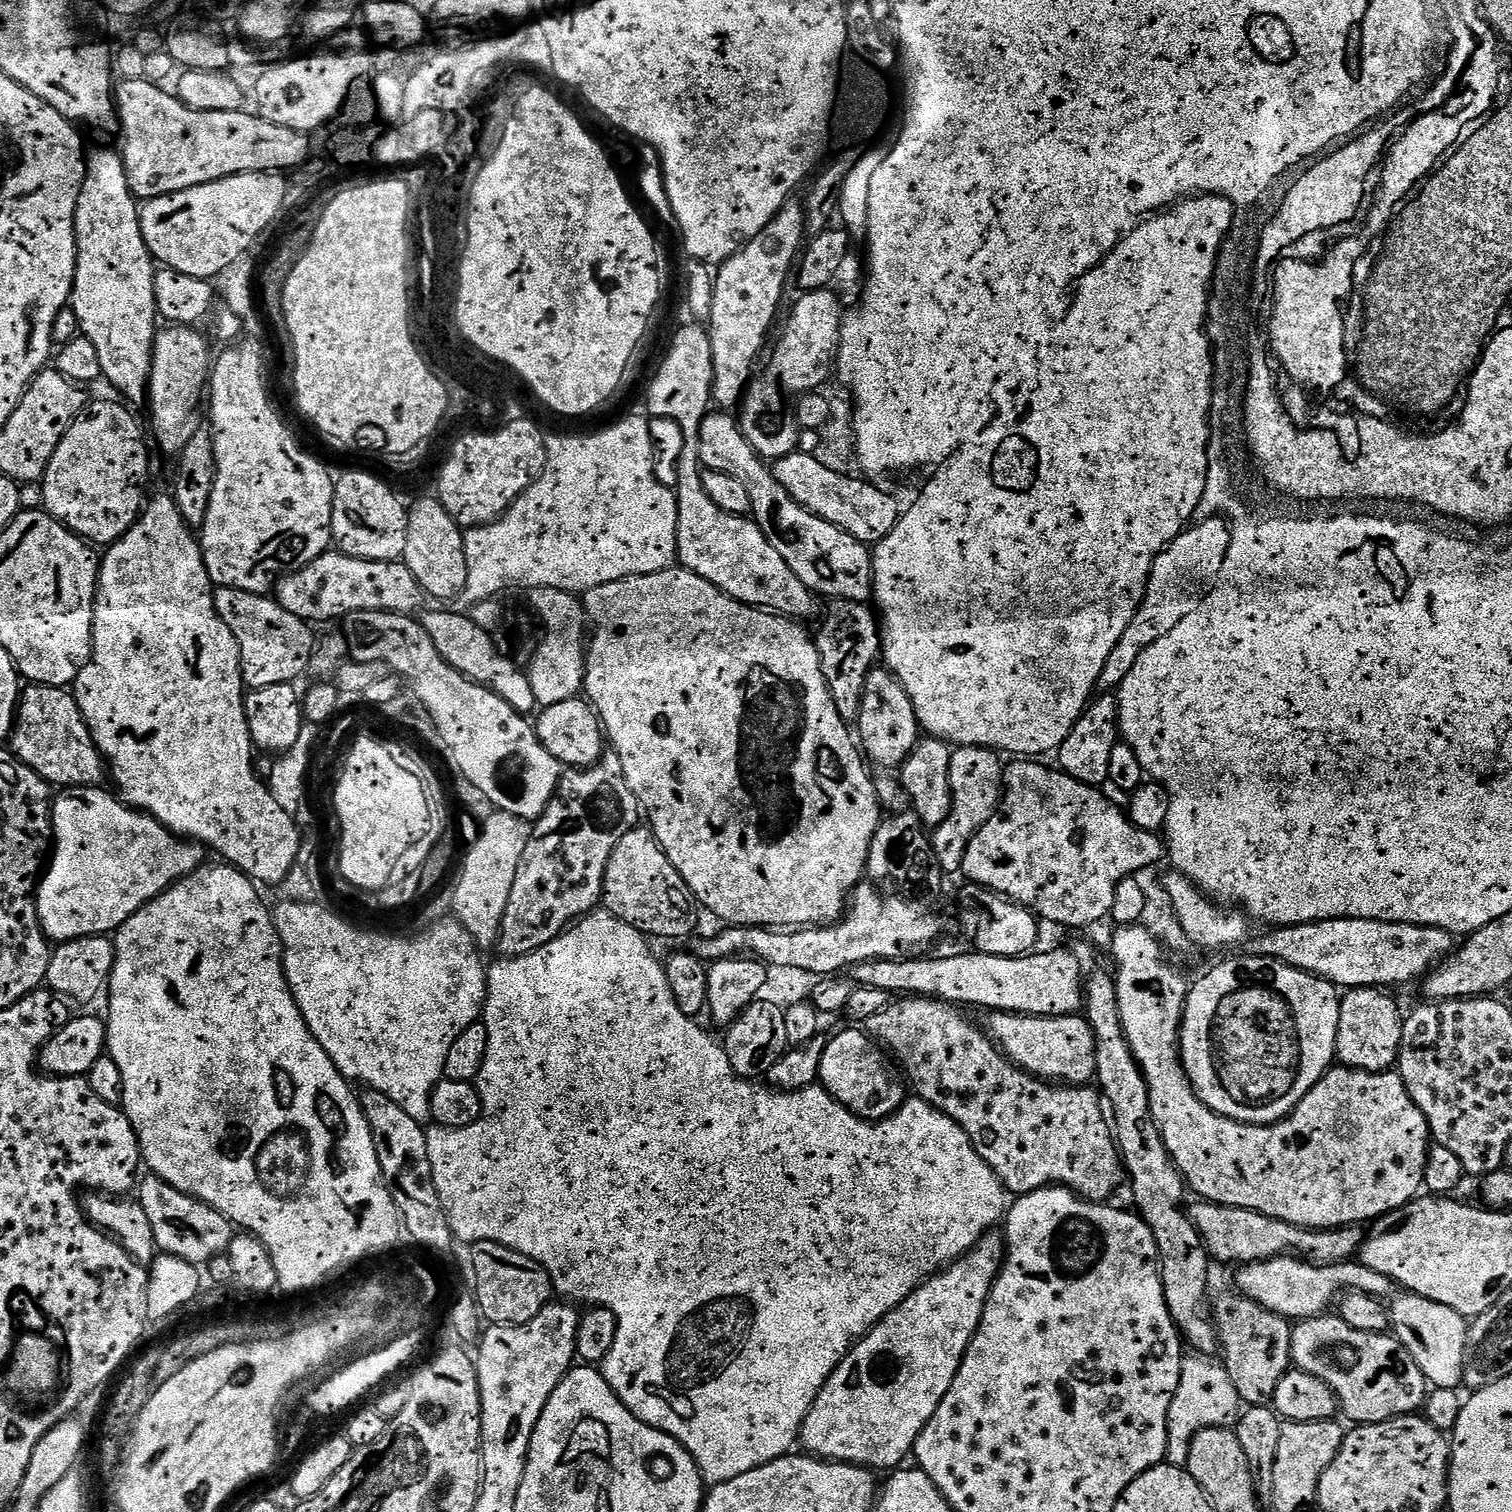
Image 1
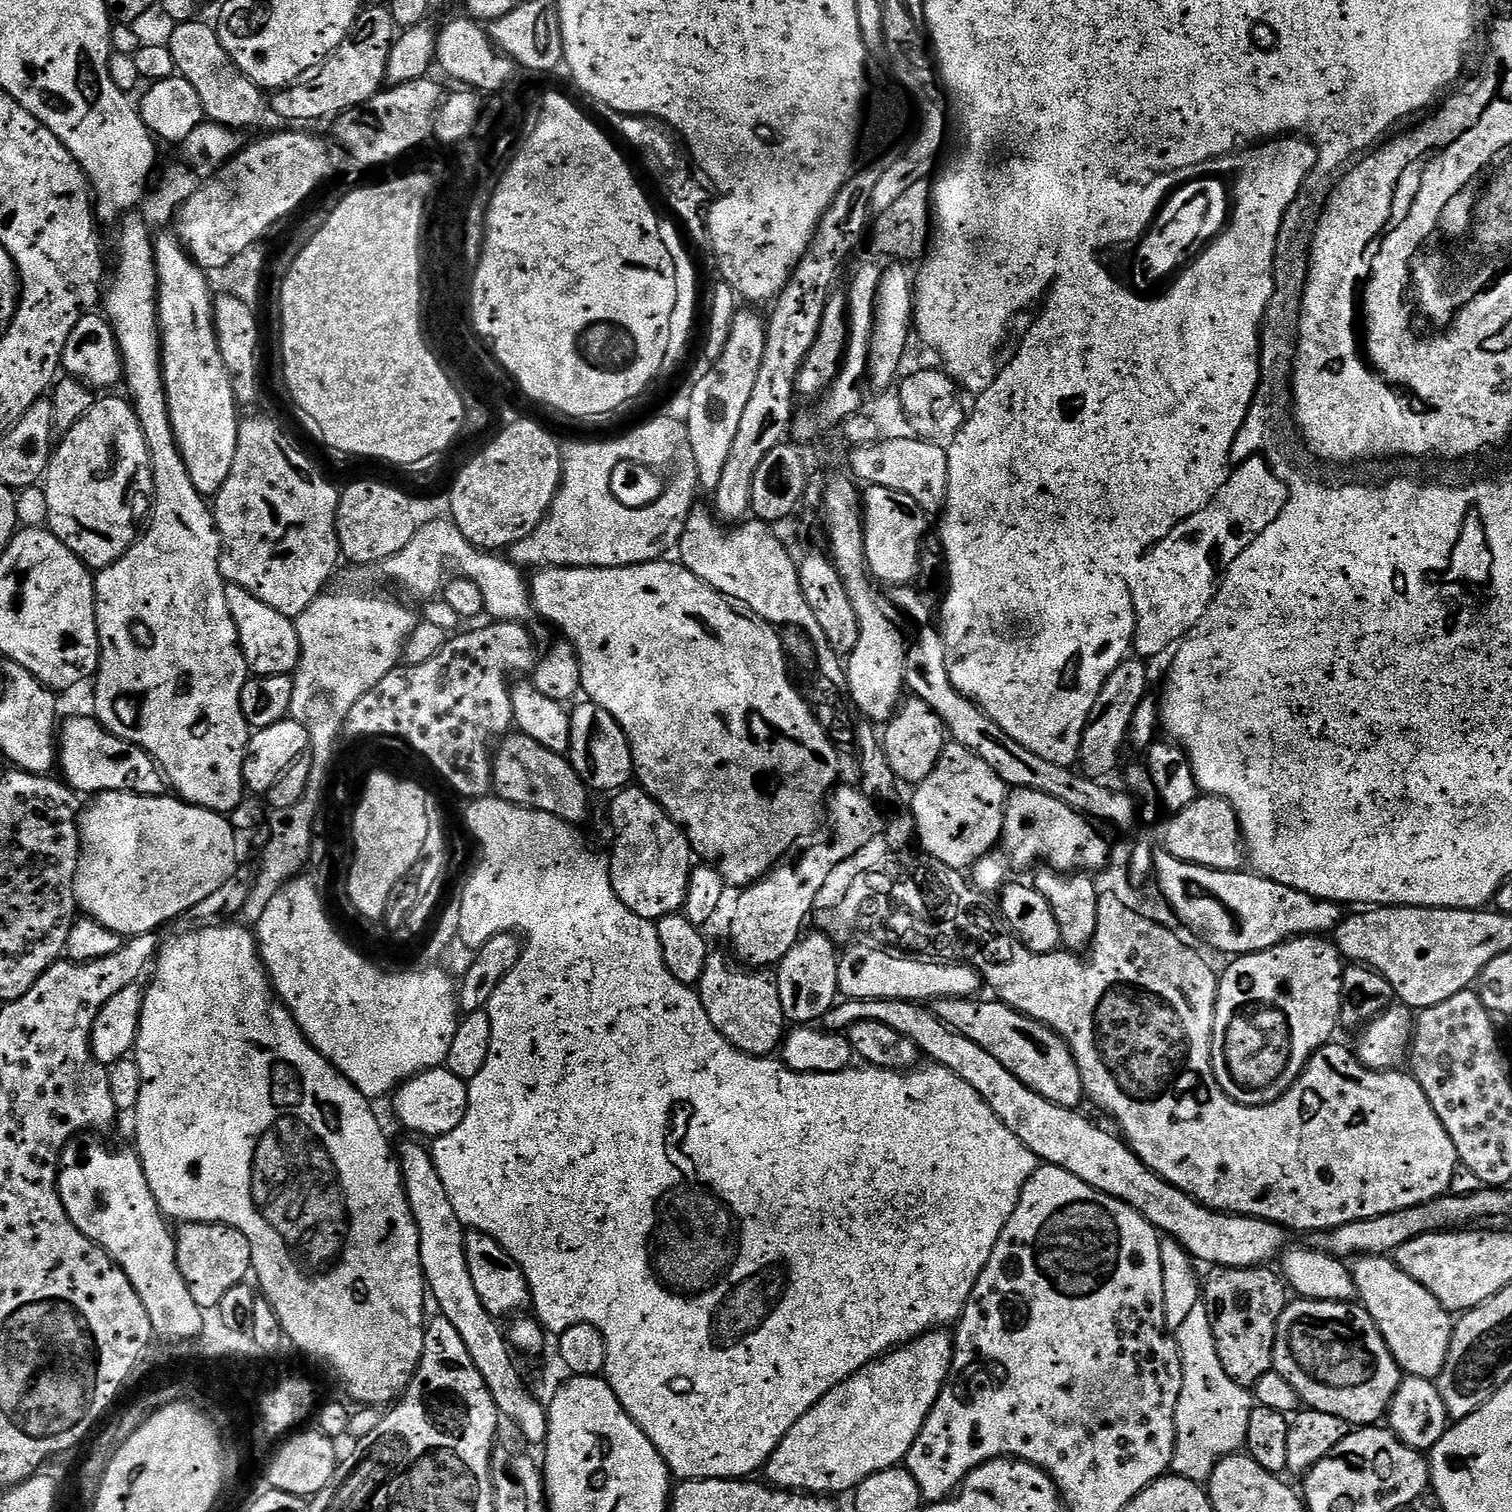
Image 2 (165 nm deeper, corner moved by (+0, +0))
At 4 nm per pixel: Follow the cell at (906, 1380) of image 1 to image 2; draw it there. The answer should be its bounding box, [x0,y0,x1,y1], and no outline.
[762,1330,954,1494]

